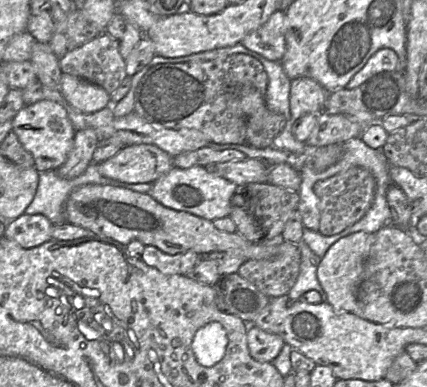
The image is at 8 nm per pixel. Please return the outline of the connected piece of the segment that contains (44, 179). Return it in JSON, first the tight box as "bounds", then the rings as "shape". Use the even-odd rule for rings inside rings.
{"bounds":[25,162,151,225],"shape":[[[92,162],[80,176],[67,180],[61,178],[55,170],[39,172],[39,183],[33,201],[26,208],[25,214],[41,214],[53,225],[65,222],[64,206],[71,192],[87,184],[112,185],[124,187],[139,193],[149,193],[151,183],[124,183],[102,176],[98,165]]]}

